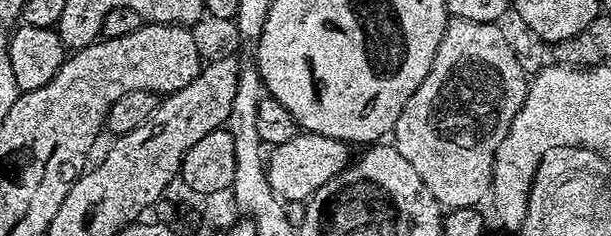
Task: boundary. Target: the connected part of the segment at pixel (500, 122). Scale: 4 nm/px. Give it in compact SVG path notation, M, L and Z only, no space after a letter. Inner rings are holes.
M451 19L444 30L444 38L440 38L440 46L436 50L436 58L432 58L432 66L420 82L418 89L408 98L404 110L400 110L400 118L396 118L396 126L392 133L392 143L404 158L416 169L416 174L424 181L424 186L432 190L432 198L436 198L443 209L453 210L456 208L473 208L481 205L481 200L491 195L492 181L494 179L494 152L504 142L508 130L514 126L514 119L520 110L520 106L526 97L528 87L528 74L521 68L520 62L517 61L516 54L512 46L508 44L504 34L497 23L494 22L472 22L471 20Z

